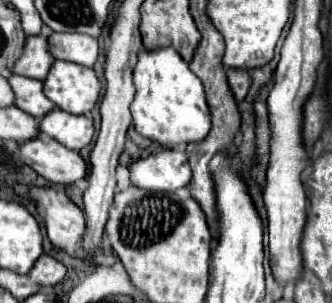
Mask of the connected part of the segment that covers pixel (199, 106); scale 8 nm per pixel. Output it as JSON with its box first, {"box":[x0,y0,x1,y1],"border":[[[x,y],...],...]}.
{"box":[130,47,210,149],"border":[[[172,47],[156,51],[144,49],[138,53],[138,63],[134,69],[134,87],[136,95],[130,105],[130,111],[134,129],[140,135],[168,149],[202,141],[208,135],[210,109],[206,107],[204,87],[200,79],[190,71],[186,61]]]}

